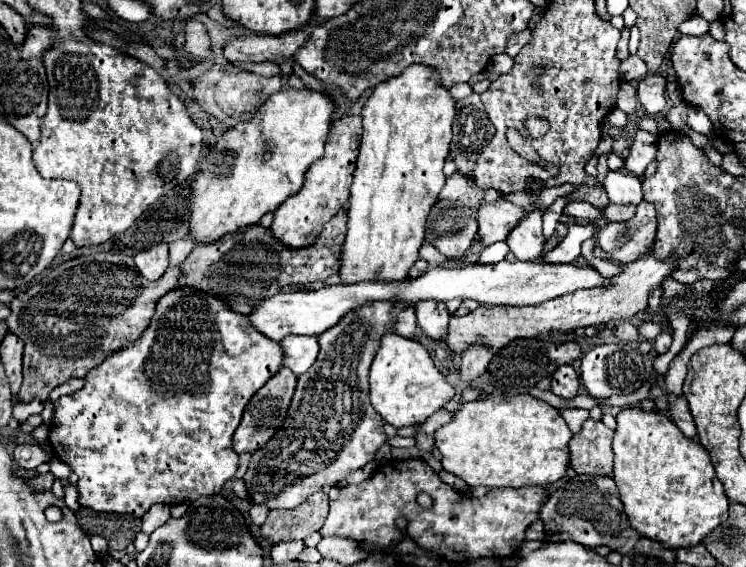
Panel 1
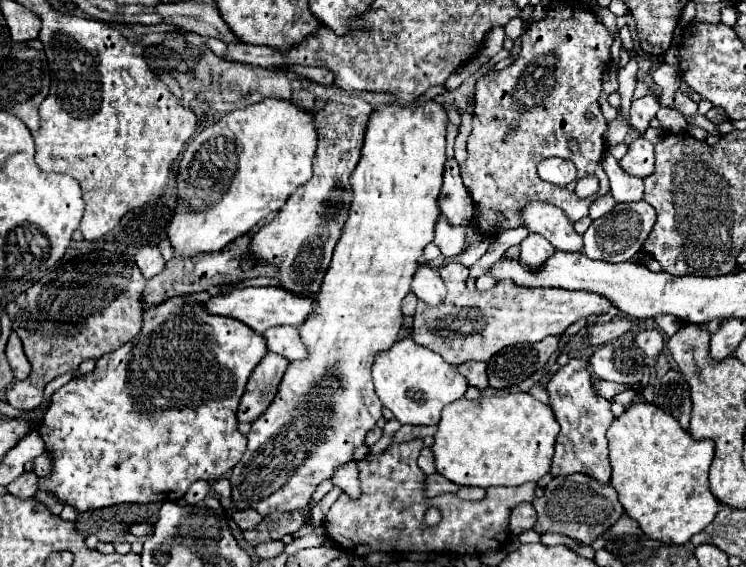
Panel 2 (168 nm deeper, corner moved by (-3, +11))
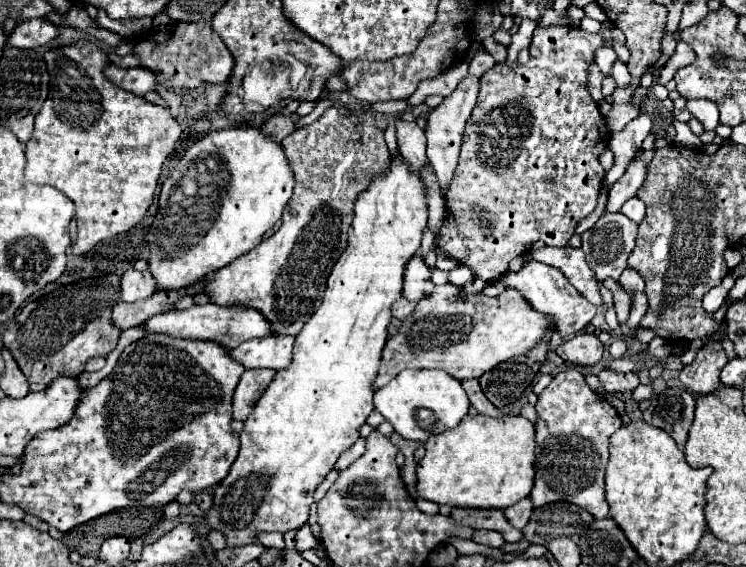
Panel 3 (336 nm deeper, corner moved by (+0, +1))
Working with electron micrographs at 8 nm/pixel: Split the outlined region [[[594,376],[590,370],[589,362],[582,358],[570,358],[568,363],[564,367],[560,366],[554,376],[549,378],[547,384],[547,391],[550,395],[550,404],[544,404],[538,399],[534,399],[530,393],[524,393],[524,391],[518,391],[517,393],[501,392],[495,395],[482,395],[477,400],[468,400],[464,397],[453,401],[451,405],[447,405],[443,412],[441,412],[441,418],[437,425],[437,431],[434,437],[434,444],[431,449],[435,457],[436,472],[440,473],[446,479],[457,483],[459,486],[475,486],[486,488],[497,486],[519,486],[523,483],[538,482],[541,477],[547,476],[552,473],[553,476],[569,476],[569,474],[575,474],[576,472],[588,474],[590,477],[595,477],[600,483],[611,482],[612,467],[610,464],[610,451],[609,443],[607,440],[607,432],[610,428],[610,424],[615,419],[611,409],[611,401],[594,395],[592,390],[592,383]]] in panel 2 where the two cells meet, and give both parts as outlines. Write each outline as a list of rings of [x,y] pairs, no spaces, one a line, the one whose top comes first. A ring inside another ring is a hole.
[[[570,358],[564,367],[560,366],[554,376],[549,378],[546,386],[551,399],[549,405],[560,424],[560,434],[556,439],[549,473],[553,476],[569,476],[579,472],[595,477],[600,483],[609,483],[612,467],[607,432],[615,417],[610,411],[611,401],[594,395],[593,381],[589,362],[582,358]]]
[[[501,392],[477,400],[464,397],[447,405],[437,425],[431,449],[436,472],[459,486],[486,488],[538,482],[552,468],[560,424],[552,406],[530,393]]]

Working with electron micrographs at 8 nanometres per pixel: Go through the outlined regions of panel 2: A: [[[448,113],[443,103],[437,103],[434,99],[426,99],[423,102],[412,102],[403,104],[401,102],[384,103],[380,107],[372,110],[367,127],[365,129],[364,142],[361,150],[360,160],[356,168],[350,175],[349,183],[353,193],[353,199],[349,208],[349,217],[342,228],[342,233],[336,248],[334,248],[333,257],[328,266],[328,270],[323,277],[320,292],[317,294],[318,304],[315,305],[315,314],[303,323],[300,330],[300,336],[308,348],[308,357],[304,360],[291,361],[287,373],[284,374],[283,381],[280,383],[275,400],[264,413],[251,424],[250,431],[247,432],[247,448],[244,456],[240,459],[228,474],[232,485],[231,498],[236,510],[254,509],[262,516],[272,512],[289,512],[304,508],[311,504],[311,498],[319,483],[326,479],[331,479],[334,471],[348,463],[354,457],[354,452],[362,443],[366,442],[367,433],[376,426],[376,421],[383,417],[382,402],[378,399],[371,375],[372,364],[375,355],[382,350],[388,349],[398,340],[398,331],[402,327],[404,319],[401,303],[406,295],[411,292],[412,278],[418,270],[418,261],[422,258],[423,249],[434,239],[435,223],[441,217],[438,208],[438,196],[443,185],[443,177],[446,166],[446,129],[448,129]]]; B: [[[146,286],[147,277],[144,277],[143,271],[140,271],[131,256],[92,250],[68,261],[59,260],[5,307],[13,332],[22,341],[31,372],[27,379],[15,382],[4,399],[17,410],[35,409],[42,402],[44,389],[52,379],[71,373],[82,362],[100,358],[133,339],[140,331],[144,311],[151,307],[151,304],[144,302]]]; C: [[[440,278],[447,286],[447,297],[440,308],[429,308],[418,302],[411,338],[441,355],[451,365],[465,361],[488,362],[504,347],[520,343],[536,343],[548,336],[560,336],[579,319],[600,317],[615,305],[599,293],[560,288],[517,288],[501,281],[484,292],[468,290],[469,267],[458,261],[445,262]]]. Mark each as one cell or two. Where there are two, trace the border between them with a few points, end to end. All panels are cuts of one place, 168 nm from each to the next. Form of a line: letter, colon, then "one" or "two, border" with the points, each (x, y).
A: one
B: one
C: one

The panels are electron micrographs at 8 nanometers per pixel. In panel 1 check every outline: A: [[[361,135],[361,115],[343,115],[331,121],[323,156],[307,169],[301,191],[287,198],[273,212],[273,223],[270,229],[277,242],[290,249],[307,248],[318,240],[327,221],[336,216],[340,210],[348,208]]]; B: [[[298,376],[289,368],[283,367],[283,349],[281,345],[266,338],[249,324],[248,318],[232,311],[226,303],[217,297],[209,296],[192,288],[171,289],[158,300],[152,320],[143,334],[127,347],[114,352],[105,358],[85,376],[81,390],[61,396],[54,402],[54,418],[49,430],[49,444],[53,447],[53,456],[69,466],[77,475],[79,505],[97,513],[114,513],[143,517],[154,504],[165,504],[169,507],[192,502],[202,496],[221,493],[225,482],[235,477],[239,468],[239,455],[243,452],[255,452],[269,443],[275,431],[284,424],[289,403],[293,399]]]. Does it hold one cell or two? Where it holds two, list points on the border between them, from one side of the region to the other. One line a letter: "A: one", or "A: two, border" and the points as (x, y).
A: one
B: two, border (282, 367), (244, 405), (240, 422), (232, 433), (231, 438), (232, 449), (238, 455)

